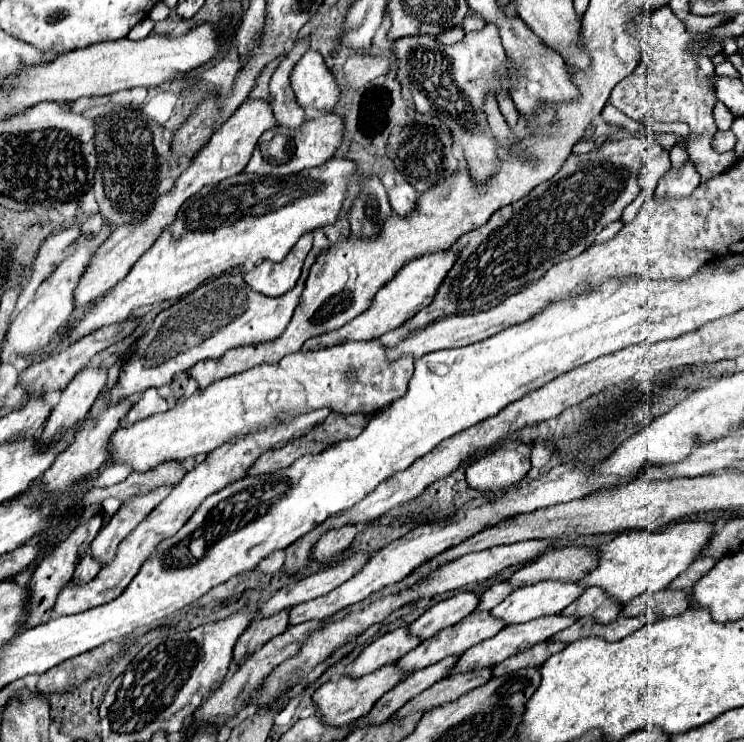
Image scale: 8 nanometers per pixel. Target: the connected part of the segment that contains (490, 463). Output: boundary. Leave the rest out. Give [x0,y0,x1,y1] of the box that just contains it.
[465,442,531,490]

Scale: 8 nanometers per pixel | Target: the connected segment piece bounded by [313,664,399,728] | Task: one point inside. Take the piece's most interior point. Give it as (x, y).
(339, 702)

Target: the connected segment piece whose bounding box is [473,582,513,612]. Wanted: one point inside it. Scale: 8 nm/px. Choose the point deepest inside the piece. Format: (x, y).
(496, 594)

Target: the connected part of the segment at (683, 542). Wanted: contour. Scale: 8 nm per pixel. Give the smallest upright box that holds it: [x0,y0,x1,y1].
[579,520,713,604]

